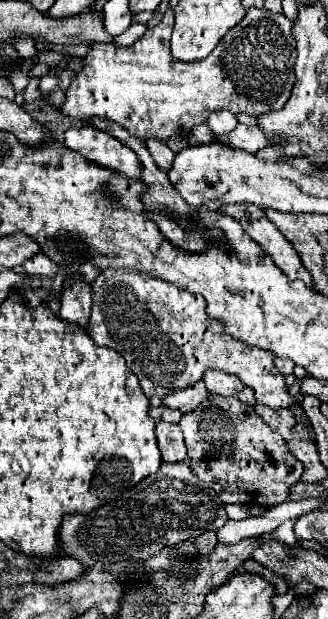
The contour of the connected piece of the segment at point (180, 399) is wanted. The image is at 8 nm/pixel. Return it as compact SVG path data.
M203 380L189 386L187 390L181 390L181 392L175 392L175 394L169 394L167 398L163 398L163 404L169 406L169 408L175 408L175 410L181 410L183 414L195 410L205 398L207 398L207 388L203 386Z

